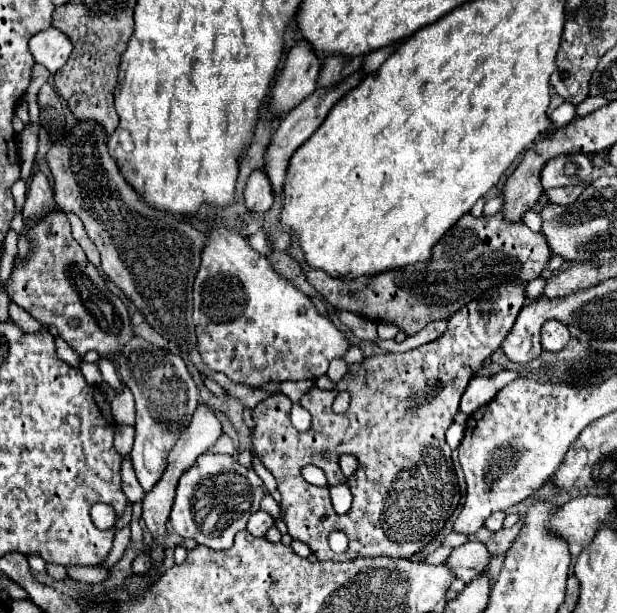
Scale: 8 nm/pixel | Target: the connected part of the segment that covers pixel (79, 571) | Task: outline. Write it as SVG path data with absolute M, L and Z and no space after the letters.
M76 565L76 567L66 567L66 569L68 569L70 579L76 579L76 581L86 583L86 585L96 585L96 583L104 581L108 577L108 573L110 573L106 567L100 567L100 565L96 565L96 567Z

